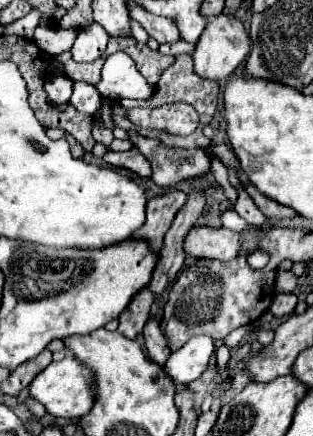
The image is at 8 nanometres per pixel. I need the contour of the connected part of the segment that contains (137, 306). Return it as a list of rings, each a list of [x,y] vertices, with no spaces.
[[[148,288],[140,290],[140,294],[136,294],[136,298],[132,298],[132,302],[128,304],[128,310],[124,310],[124,314],[120,314],[120,328],[118,332],[124,334],[126,338],[136,338],[136,334],[144,328],[148,316],[150,316],[150,308],[152,308],[152,292]]]

